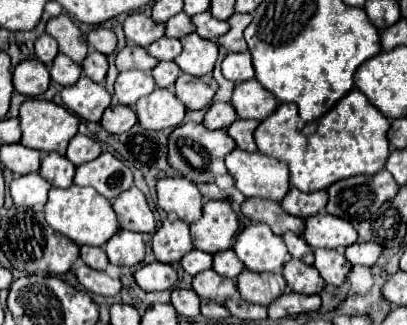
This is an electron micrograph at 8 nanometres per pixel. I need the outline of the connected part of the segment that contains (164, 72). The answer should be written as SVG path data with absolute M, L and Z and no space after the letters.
M158 62L158 66L152 70L152 76L158 88L172 88L178 74L180 74L180 68L176 62Z

